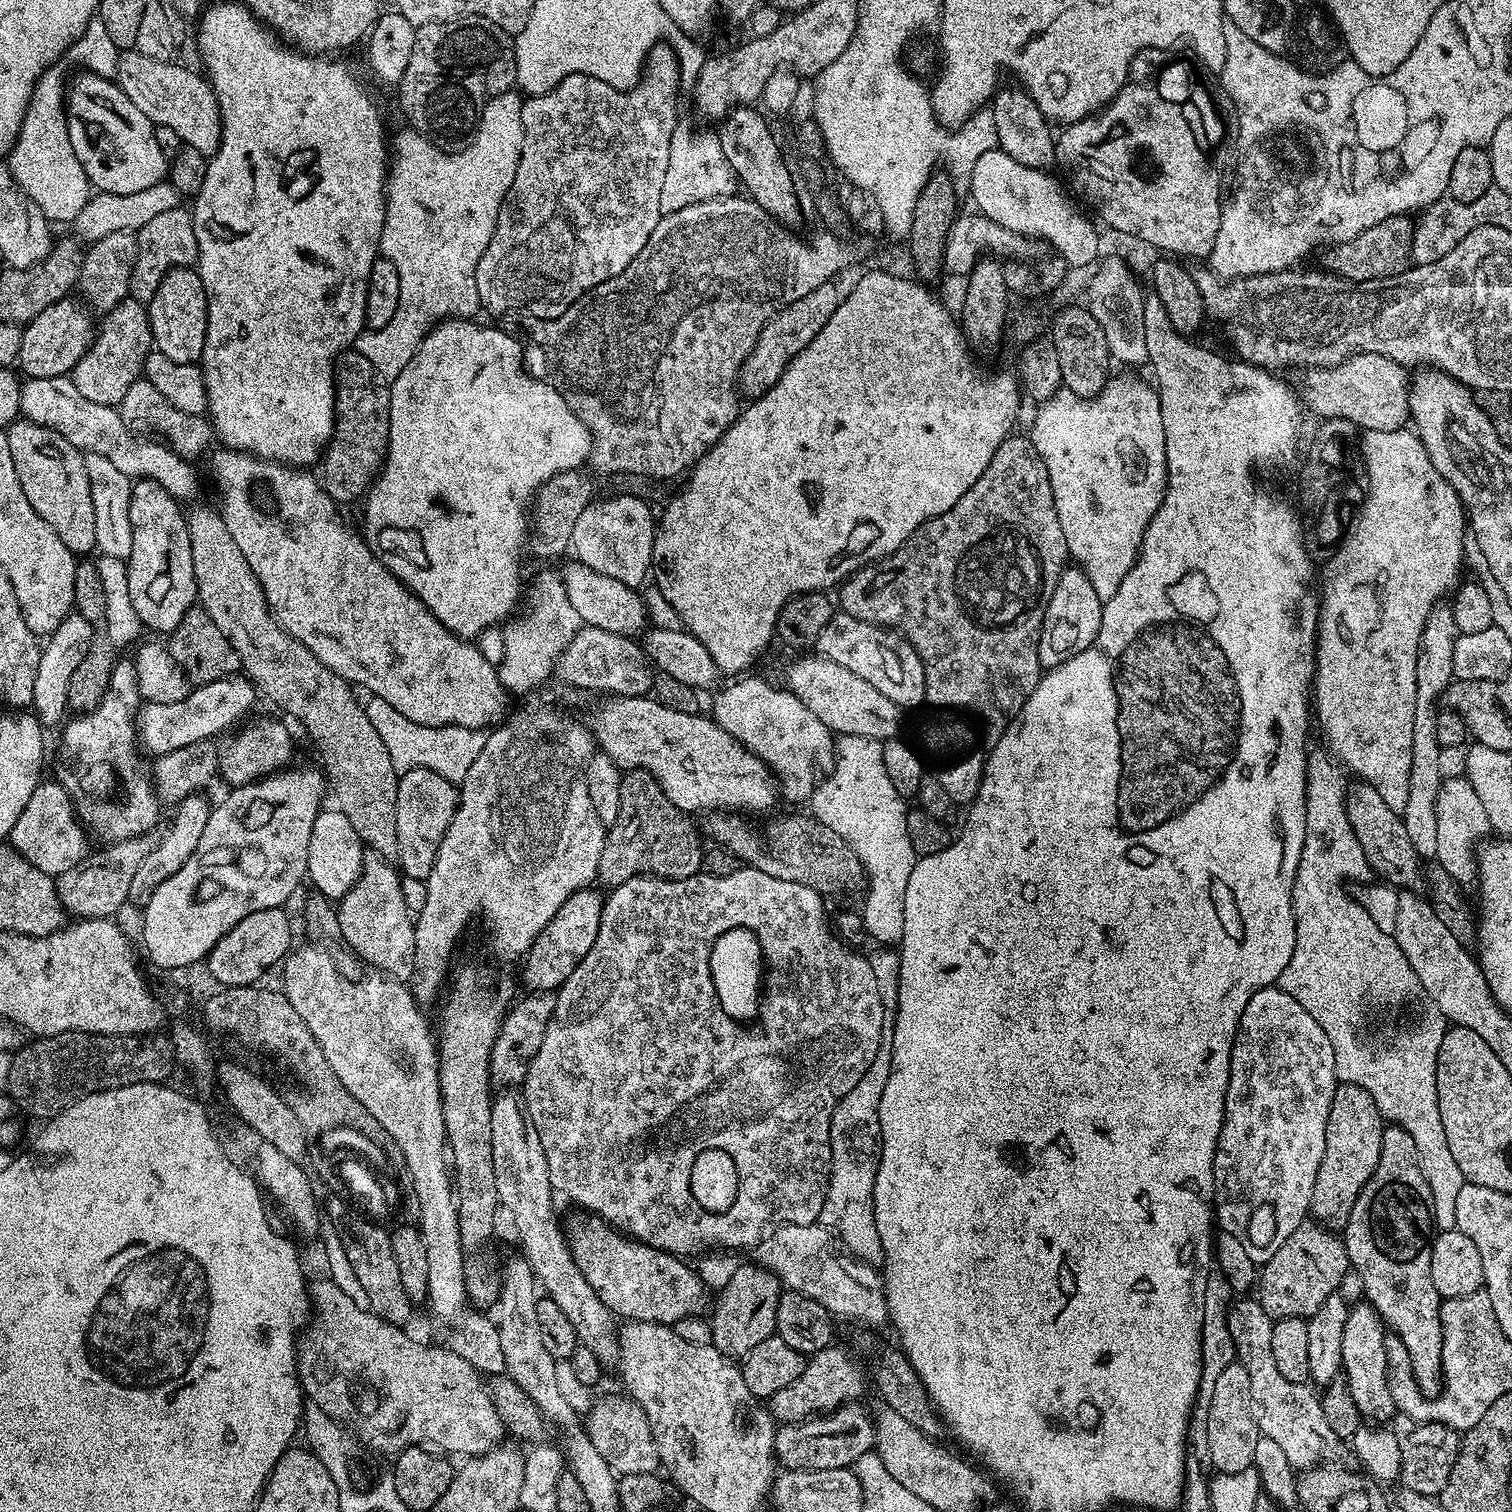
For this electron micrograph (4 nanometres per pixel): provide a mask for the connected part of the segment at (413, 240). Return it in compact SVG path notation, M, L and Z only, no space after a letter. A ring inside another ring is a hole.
M509 90L493 96L489 100L488 105L484 107L484 112L480 116L480 123L476 126L476 131L472 134L472 139L461 152L444 152L438 146L434 146L422 134L418 134L411 126L404 126L397 136L393 135L390 140L390 167L388 170L388 178L386 181L386 191L384 193L384 225L382 226L382 238L380 239L379 255L383 259L394 262L394 270L398 270L398 310L394 310L394 318L390 318L390 322L386 322L386 326L365 330L358 334L354 350L358 354L362 354L362 358L366 358L370 362L370 366L374 366L374 370L378 370L378 374L385 382L391 382L396 379L398 374L402 374L402 370L406 370L406 362L410 362L410 358L414 358L414 354L420 348L425 336L436 327L437 324L449 319L467 320L475 317L475 312L481 311L482 305L478 298L478 282L476 281L476 271L478 270L478 262L482 258L482 254L486 250L486 246L490 246L490 238L496 232L496 219L501 212L504 196L510 190L510 186L514 182L514 174L518 170L518 158L522 154L522 106L524 100L521 93L516 90Z

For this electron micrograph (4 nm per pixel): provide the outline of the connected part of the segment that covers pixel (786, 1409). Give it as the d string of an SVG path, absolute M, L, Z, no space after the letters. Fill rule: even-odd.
M829 1346L821 1352L811 1353L810 1359L804 1365L803 1374L794 1378L790 1386L778 1390L778 1394L767 1397L766 1407L772 1413L773 1420L780 1424L802 1422L809 1416L831 1412L833 1408L840 1408L844 1404L851 1404L861 1399L860 1395L864 1392L864 1380L866 1384L865 1369L851 1351L850 1353L843 1352L842 1349L836 1347Z

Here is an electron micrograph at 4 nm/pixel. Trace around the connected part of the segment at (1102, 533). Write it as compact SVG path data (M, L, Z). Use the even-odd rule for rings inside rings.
M1128 374L1111 377L1107 386L1097 396L1084 397L1074 394L1072 391L1061 388L1050 399L1043 401L1039 408L1028 437L1038 454L1042 456L1046 464L1046 470L1050 475L1051 490L1054 492L1055 509L1058 520L1061 523L1062 534L1066 537L1066 544L1071 559L1084 570L1087 578L1093 583L1094 590L1100 601L1106 602L1117 593L1122 578L1126 576L1133 565L1139 559L1141 538L1144 537L1145 528L1149 525L1150 518L1157 512L1161 505L1164 492L1168 487L1168 463L1166 462L1165 431L1162 425L1162 414L1159 393L1148 385Z

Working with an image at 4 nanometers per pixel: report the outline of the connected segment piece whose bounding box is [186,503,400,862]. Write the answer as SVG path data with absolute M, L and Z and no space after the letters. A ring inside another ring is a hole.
M197 503L195 506L197 508L187 509L186 512L186 519L188 522L188 533L190 534L190 558L194 558L194 578L196 579L196 599L198 601L199 607L204 609L204 612L206 614L210 614L210 622L214 622L214 626L218 626L218 630L222 630L222 634L226 634L226 638L230 642L230 646L234 646L234 650L238 654L238 658L240 659L240 666L243 672L243 675L247 676L249 680L251 680L254 687L256 687L257 693L261 697L264 696L266 699L269 700L272 704L277 704L278 707L281 708L284 712L289 712L290 715L293 716L294 719L297 720L298 723L301 724L302 727L305 728L306 731L308 731L308 736L310 739L312 739L312 744L314 747L316 747L316 752L318 755L320 755L320 761L318 761L319 767L322 769L324 773L324 779L326 781L327 787L330 789L330 796L333 796L335 807L339 808L340 812L342 814L346 814L346 818L350 818L350 826L354 826L354 830L358 830L358 838L362 843L364 843L375 855L383 856L385 860L392 862L396 860L396 855L398 854L398 818L396 817L396 799L398 798L398 782L400 781L400 776L396 771L394 770L394 762L390 762L390 750L386 750L386 742L382 742L382 738L378 738L378 730L374 730L373 724L370 722L370 718L366 718L366 710L364 709L364 704L361 703L361 701L356 701L356 696L354 693L353 685L349 684L347 680L344 680L339 676L338 674L334 674L334 670L330 670L326 665L324 665L322 662L318 662L318 658L314 658L314 654L310 654L310 650L306 650L306 646L302 646L302 642L298 642L298 638L294 638L290 635L290 633L287 632L284 627L281 626L277 622L274 617L272 617L272 611L268 609L268 603L266 602L266 594L262 590L262 586L258 582L258 578L254 574L254 570L250 570L250 566L246 562L246 558L242 558L242 550L238 550L238 546L234 543L234 538L230 538L230 530L226 530L226 522L221 518L219 511L215 507L212 508L206 508L204 505Z

